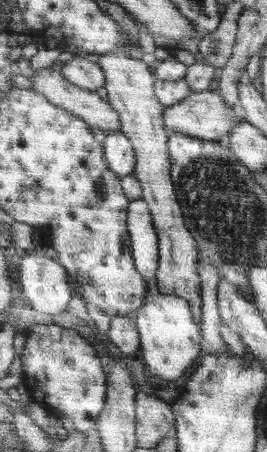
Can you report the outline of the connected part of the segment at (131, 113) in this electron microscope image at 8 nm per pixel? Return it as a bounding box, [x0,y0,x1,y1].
[95,49,204,325]

